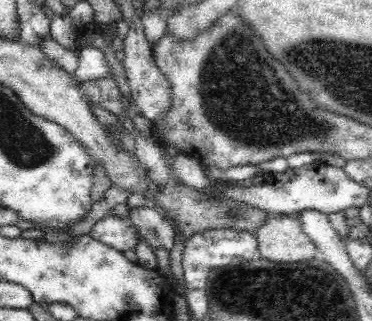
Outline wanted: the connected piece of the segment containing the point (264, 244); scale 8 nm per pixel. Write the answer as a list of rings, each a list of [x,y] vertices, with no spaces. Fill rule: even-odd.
[[[272,215],[252,233],[257,241],[257,254],[273,262],[299,262],[318,254],[313,241],[305,235],[299,220],[289,215]]]

